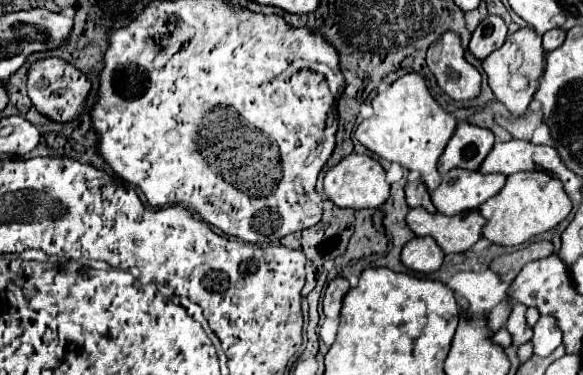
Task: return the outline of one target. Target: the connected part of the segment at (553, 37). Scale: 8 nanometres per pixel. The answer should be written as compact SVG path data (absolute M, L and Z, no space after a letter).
M549 29L543 35L543 49L549 53L549 51L557 49L563 41L565 41L565 31L561 31L561 29Z

